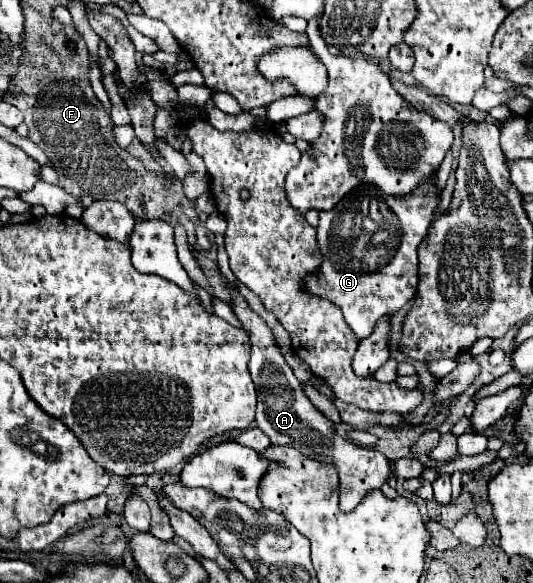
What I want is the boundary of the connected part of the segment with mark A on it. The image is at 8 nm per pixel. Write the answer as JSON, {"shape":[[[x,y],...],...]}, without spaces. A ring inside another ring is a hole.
{"shape":[[[230,284],[230,294],[234,298],[232,310],[236,312],[236,316],[240,318],[240,322],[244,324],[252,340],[250,374],[258,392],[258,408],[256,408],[258,428],[264,434],[268,434],[272,444],[276,446],[294,446],[296,450],[302,450],[302,454],[310,458],[318,458],[318,462],[334,464],[340,476],[340,510],[342,512],[354,510],[364,496],[368,496],[372,490],[382,488],[382,484],[386,484],[392,478],[390,460],[376,450],[358,448],[356,444],[336,434],[334,424],[306,398],[300,382],[296,380],[292,368],[286,364],[266,322],[248,308],[246,300],[240,296],[234,284]]]}

